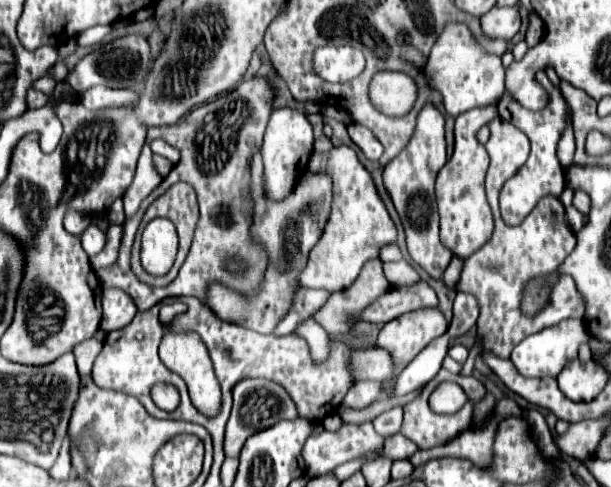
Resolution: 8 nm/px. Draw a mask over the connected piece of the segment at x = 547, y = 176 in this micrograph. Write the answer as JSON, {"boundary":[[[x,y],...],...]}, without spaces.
{"boundary":[[[538,72],[538,82],[542,84],[542,88],[548,92],[548,104],[546,108],[542,110],[524,110],[520,102],[516,102],[512,96],[508,96],[508,92],[502,96],[504,100],[498,102],[498,112],[502,114],[502,118],[508,120],[508,112],[510,112],[510,122],[522,130],[530,144],[532,144],[532,150],[530,150],[530,158],[526,160],[526,164],[503,185],[499,196],[499,207],[501,217],[504,222],[508,222],[510,226],[516,226],[520,224],[530,212],[532,208],[536,206],[536,202],[546,196],[546,194],[552,194],[552,196],[560,196],[564,186],[566,186],[566,178],[564,178],[564,168],[560,166],[560,160],[556,156],[556,148],[558,148],[558,138],[566,126],[566,120],[564,120],[564,114],[566,114],[566,100],[562,98],[560,90],[552,86],[552,82],[548,80],[548,76],[544,72]]]}

